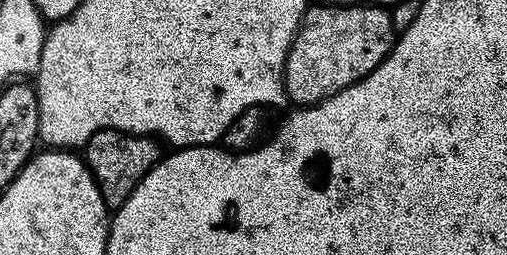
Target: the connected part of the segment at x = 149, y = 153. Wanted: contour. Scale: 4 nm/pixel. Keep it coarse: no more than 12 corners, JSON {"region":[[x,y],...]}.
{"region":[[100,130],[85,164],[116,212],[161,161],[156,137]]}

